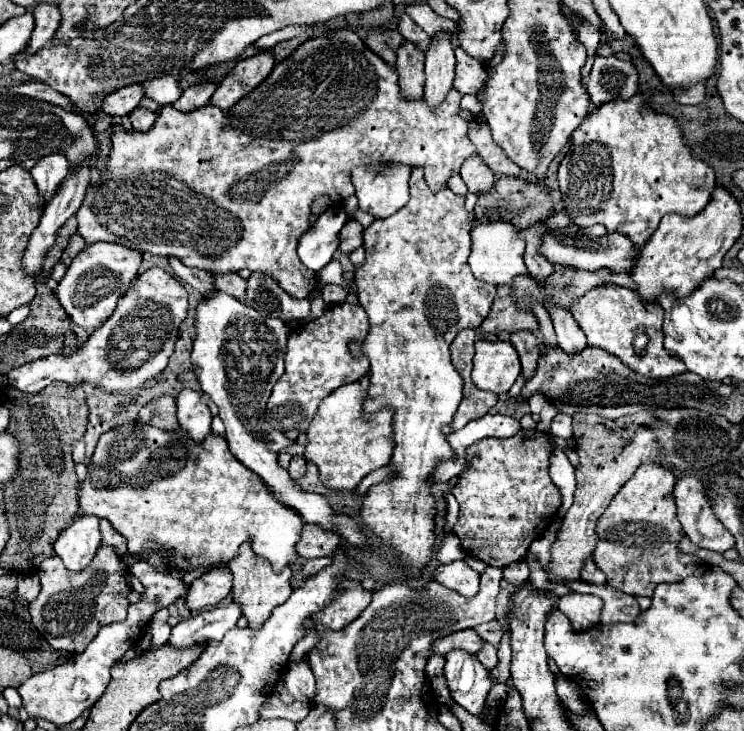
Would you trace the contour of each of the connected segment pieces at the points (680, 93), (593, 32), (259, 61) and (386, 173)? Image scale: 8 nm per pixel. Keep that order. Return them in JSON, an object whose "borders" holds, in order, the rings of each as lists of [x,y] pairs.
{"borders":[[[[701,83],[691,89],[673,89],[673,95],[675,95],[677,103],[683,103],[683,105],[699,105],[707,97],[705,85],[701,85]]],[[[579,23],[579,29],[577,29],[577,39],[585,45],[587,49],[587,61],[581,69],[581,77],[589,77],[589,69],[593,65],[593,57],[595,57],[595,51],[599,47],[599,41],[601,41],[601,33],[593,27],[593,25],[585,25],[585,23]]],[[[259,53],[237,61],[237,65],[225,75],[217,91],[213,93],[211,105],[217,105],[223,111],[231,109],[241,97],[249,95],[261,81],[265,81],[273,67],[275,59],[271,53]]],[[[387,165],[381,171],[359,167],[351,173],[359,209],[375,219],[385,219],[397,213],[409,201],[409,173],[405,165]]]]}

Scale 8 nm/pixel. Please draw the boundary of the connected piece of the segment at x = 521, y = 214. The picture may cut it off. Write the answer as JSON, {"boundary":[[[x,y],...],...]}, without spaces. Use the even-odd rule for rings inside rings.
{"boundary":[[[501,177],[489,193],[479,195],[479,201],[475,205],[475,219],[481,223],[507,221],[507,223],[513,223],[517,229],[525,229],[541,221],[551,211],[553,211],[553,201],[549,197],[549,189],[541,189],[539,185],[523,181],[523,179]]]}

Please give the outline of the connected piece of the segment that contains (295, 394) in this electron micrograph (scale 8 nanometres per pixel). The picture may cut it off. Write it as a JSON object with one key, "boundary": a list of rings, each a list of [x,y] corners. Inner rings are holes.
{"boundary":[[[341,303],[327,307],[319,319],[309,321],[307,325],[295,329],[289,335],[285,353],[285,373],[273,387],[271,399],[267,401],[267,417],[275,421],[281,433],[285,433],[289,439],[297,439],[309,429],[309,423],[313,421],[319,409],[319,403],[329,393],[333,393],[341,385],[361,379],[369,371],[367,357],[352,357],[349,349],[351,341],[361,345],[367,333],[369,319],[365,309],[361,309],[361,305]]]}

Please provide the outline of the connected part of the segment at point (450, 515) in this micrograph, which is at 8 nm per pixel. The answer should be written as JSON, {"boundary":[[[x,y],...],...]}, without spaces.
{"boundary":[[[449,493],[447,495],[447,525],[445,525],[445,531],[447,533],[453,533],[453,525],[457,525],[457,519],[459,519],[459,503]]]}

